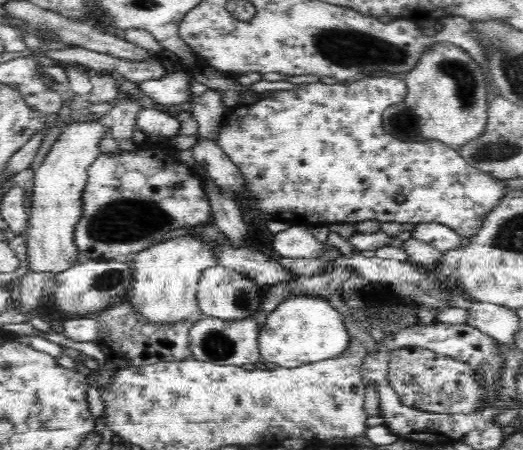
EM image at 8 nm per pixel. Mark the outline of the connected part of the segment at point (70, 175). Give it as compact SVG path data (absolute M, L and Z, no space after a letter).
M100 121L64 126L44 162L35 170L30 225L25 240L31 272L51 272L56 275L77 263L80 253L74 232L78 220L82 218L82 198L90 176L88 167L98 160L101 154L100 140L108 130Z

